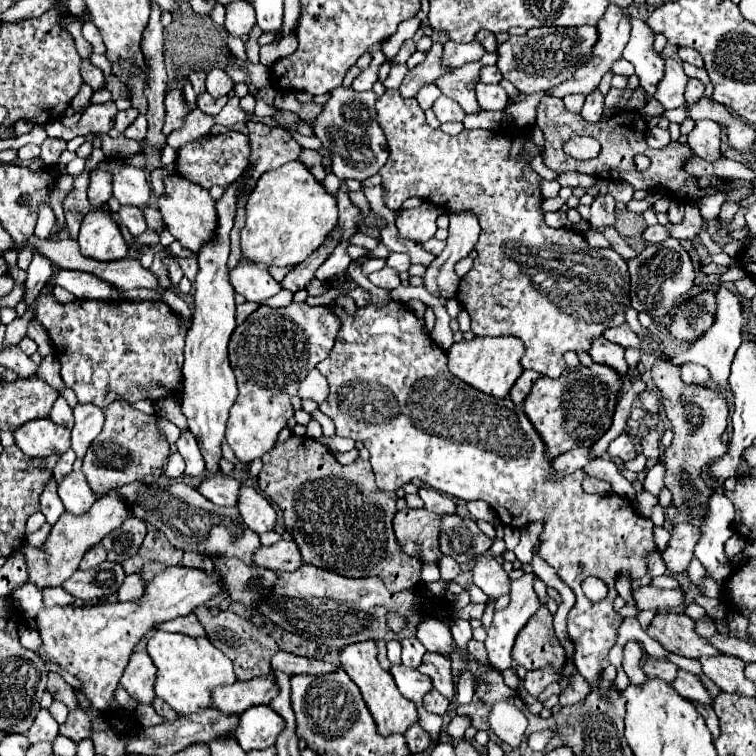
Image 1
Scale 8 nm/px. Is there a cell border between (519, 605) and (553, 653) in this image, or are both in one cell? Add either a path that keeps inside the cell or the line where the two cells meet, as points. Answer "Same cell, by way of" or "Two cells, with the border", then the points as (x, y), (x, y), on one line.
Two cells, with the border (514, 665), (512, 655), (514, 643), (517, 643), (518, 633), (522, 631), (526, 623), (530, 622), (530, 619), (538, 612), (541, 605)

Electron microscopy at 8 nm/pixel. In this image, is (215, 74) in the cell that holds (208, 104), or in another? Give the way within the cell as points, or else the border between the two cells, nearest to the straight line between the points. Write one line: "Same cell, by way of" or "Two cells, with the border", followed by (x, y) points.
Two cells, with the border (207, 92), (212, 97), (215, 98), (228, 96)

